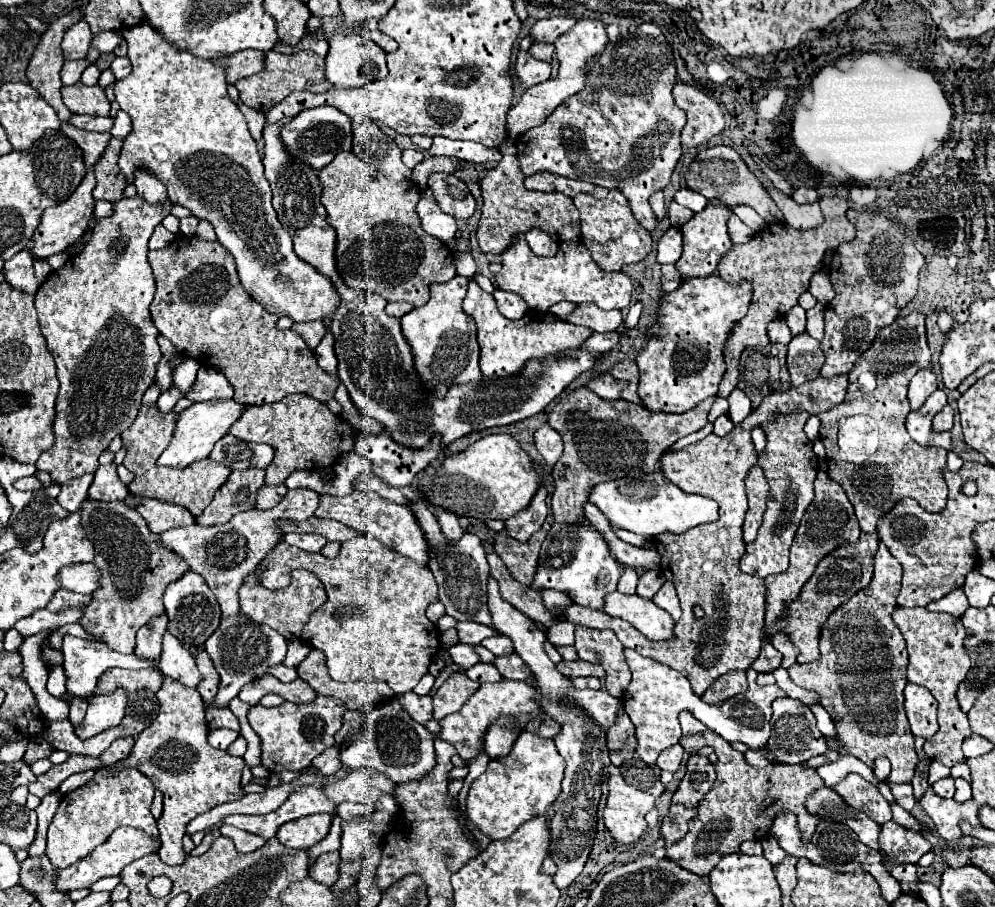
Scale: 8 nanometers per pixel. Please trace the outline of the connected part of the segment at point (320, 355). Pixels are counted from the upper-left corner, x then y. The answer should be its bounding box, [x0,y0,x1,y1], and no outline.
[316,333,336,373]

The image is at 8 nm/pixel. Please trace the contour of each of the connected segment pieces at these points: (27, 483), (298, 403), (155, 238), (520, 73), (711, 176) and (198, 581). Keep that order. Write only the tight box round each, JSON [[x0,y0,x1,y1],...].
[[16,477,42,491],[228,395,354,485],[150,225,174,249],[514,51,550,89],[686,145,784,225],[164,571,220,645]]

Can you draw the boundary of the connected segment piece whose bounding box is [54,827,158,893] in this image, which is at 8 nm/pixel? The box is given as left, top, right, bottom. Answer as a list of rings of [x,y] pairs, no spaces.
[[[120,827],[116,829],[102,845],[98,845],[90,857],[84,857],[80,861],[76,861],[76,865],[70,865],[66,869],[60,869],[56,873],[56,891],[74,891],[74,889],[88,889],[92,883],[96,883],[98,879],[102,877],[114,877],[114,875],[120,875],[122,867],[126,867],[128,863],[144,857],[144,855],[150,855],[150,853],[156,853],[156,843],[142,831],[138,829],[132,829],[132,827]]]

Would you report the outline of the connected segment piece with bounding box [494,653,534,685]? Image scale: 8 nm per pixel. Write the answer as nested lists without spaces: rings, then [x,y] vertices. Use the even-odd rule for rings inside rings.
[[[512,653],[508,657],[496,657],[494,665],[496,665],[496,669],[500,671],[502,677],[506,677],[506,679],[522,679],[522,681],[528,681],[530,685],[534,685],[530,669],[520,661],[520,657],[516,653]]]

